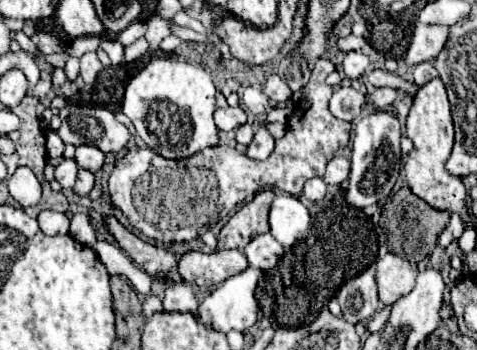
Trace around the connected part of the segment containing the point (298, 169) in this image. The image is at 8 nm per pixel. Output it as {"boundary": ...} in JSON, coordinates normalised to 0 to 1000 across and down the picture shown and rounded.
{"boundary":[[[686,169],[665,174],[644,237],[648,271],[639,289],[618,300],[602,351],[602,380],[577,409],[577,431],[560,460],[522,454],[514,437],[476,414],[438,420],[413,437],[413,449],[384,460],[342,454],[312,420],[275,420],[270,437],[241,466],[229,506],[237,586],[258,603],[283,654],[321,689],[354,700],[363,689],[413,683],[455,637],[463,603],[493,597],[514,569],[526,569],[543,540],[585,534],[610,557],[627,557],[639,517],[652,506],[677,506],[681,471],[698,437],[715,414],[732,409],[736,351],[698,334],[690,317],[698,249],[690,249],[681,226],[698,191],[702,186]]]}

